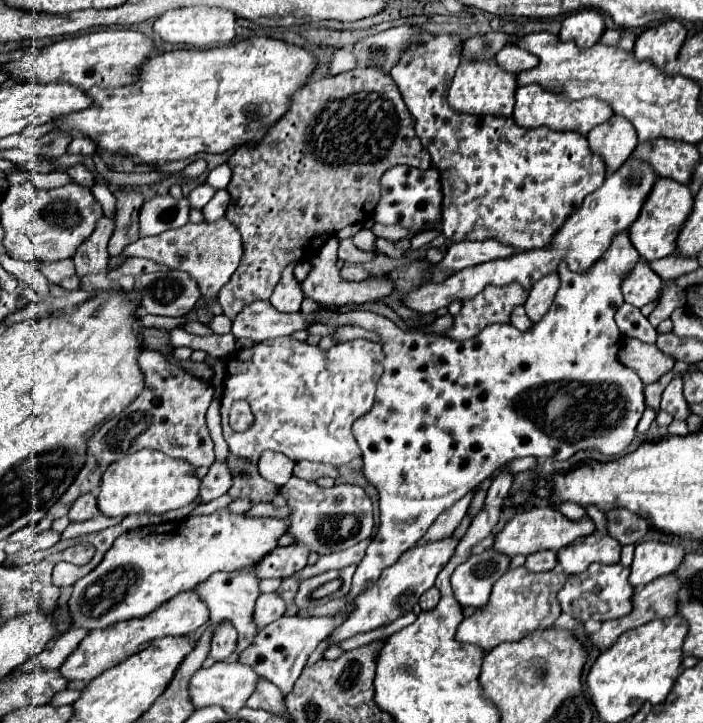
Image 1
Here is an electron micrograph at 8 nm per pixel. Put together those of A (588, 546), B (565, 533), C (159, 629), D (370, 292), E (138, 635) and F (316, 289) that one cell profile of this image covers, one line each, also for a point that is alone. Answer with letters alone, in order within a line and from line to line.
A
B
C E
D F

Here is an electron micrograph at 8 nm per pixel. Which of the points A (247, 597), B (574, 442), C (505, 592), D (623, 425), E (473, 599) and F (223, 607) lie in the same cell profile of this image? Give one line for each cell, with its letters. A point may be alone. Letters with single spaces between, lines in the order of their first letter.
A F
B D
C
E

